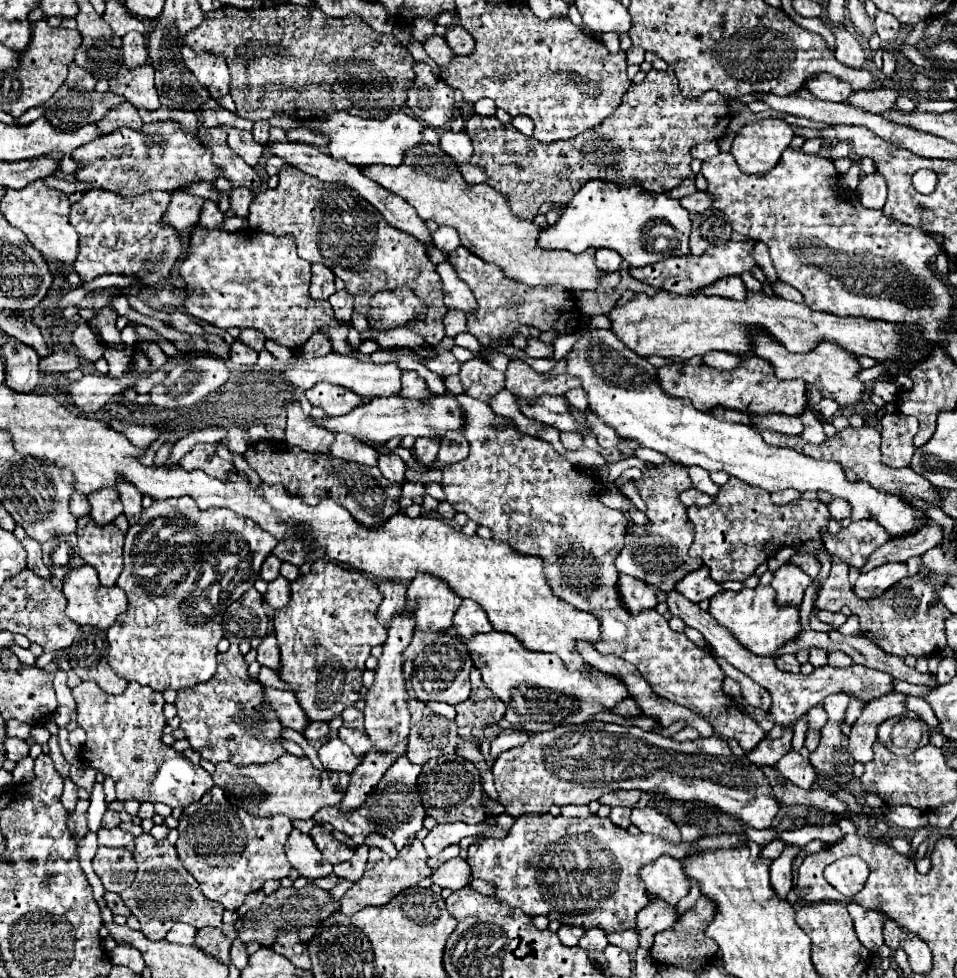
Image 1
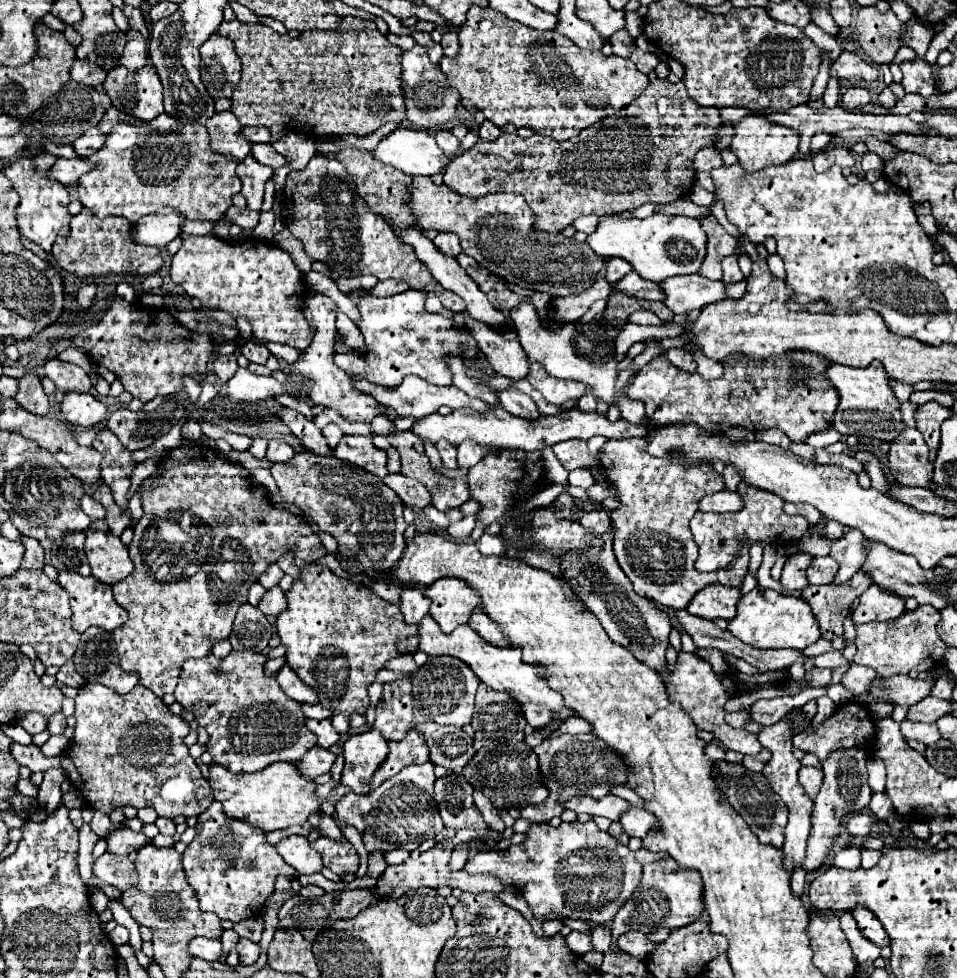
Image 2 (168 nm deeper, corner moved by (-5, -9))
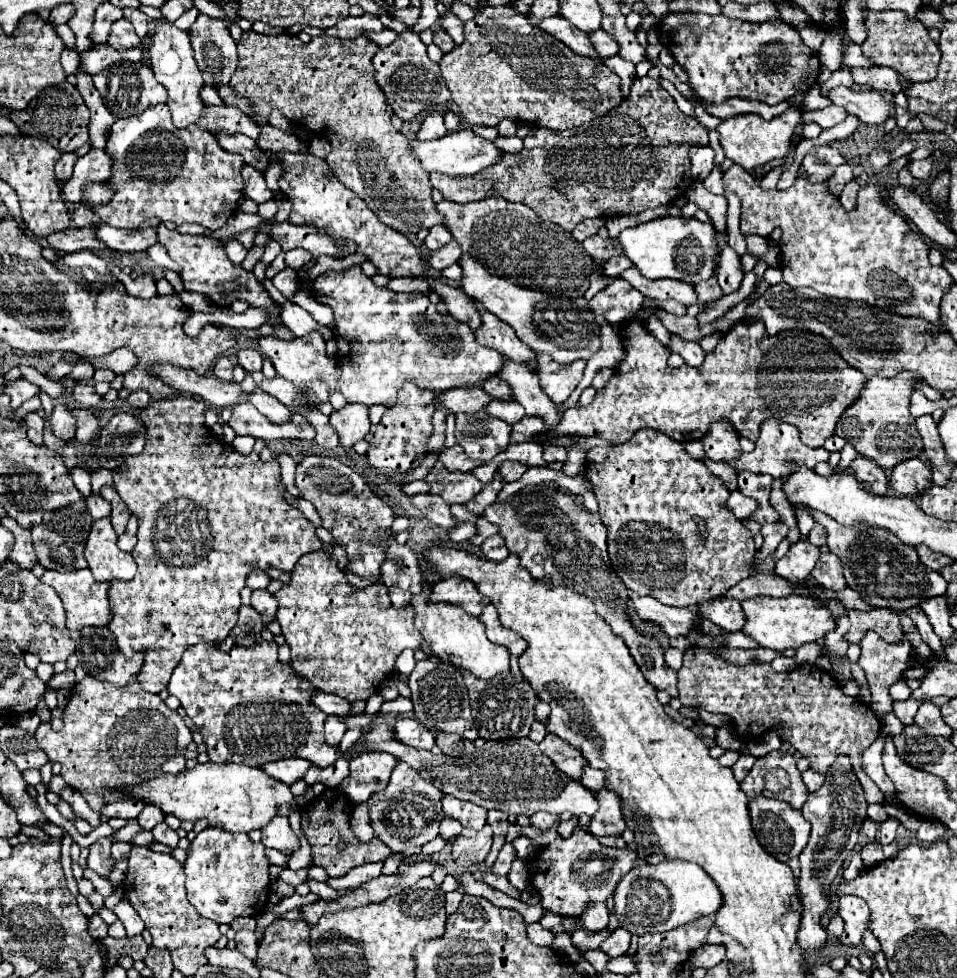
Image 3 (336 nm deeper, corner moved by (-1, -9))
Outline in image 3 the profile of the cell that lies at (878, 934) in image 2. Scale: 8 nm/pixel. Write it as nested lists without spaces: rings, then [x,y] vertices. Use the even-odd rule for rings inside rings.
[[[845,895],[839,899],[839,915],[845,921],[845,931],[839,937],[841,943],[845,945],[861,945],[863,943],[863,933],[869,929],[869,905],[861,897]]]

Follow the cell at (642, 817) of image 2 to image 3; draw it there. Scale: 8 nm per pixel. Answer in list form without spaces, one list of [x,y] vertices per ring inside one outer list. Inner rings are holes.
[[[599,791],[597,797],[601,797],[601,809],[593,815],[591,819],[591,833],[595,837],[607,837],[607,835],[621,835],[627,825],[625,825],[625,817],[621,811],[621,797],[615,791]]]

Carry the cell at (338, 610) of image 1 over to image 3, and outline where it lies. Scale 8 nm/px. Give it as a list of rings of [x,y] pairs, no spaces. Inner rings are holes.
[[[323,551],[303,555],[291,571],[291,583],[283,585],[275,595],[279,599],[277,621],[291,647],[291,667],[295,673],[305,677],[315,689],[339,695],[347,701],[367,701],[393,673],[397,655],[405,649],[421,647],[423,637],[413,625],[413,607],[395,611],[383,583],[373,583],[361,591],[351,587],[335,561],[327,559]]]

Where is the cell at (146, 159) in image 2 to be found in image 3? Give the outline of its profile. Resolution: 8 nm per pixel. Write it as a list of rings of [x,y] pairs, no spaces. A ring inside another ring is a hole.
[[[165,103],[145,109],[137,117],[117,119],[105,151],[113,159],[111,177],[105,181],[113,189],[113,197],[109,203],[89,203],[89,207],[111,227],[139,229],[143,221],[159,217],[177,225],[199,223],[215,231],[237,211],[237,201],[243,195],[243,157],[225,151],[215,135],[197,125],[177,129]]]

